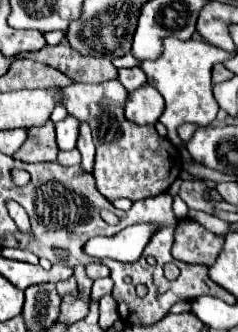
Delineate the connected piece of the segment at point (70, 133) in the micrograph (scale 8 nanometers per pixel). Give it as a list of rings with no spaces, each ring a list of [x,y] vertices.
[[[67,116],[65,120],[55,124],[59,150],[73,150],[75,148],[75,144],[77,144],[77,128],[79,128],[79,120],[73,118],[73,116]]]

